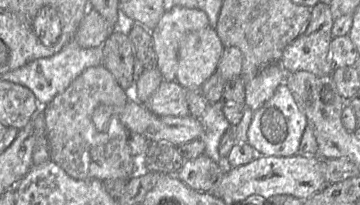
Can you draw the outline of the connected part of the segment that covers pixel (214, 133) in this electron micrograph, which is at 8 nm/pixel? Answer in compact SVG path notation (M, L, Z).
M223 100L210 104L200 118L203 133L200 139L205 145L204 155L214 162L222 162L218 152L219 143L224 133L231 126L223 113Z

